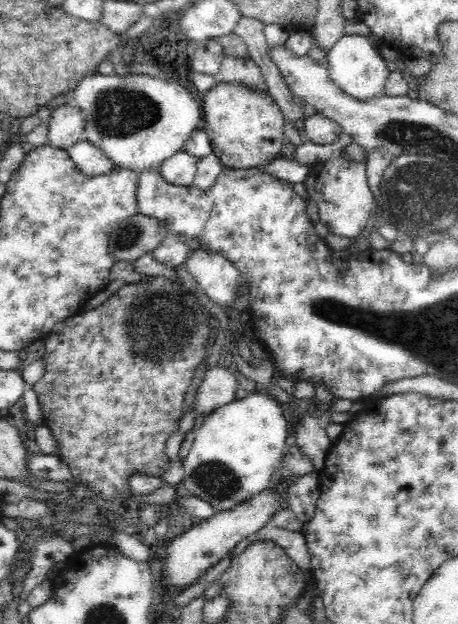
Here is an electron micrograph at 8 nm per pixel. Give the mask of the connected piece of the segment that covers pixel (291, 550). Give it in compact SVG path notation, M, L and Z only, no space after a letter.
M272 522L260 529L253 537L246 538L244 542L240 542L230 550L227 554L229 559L233 559L244 552L254 541L272 541L278 548L284 550L284 554L294 561L296 567L302 569L305 573L312 569L311 554L303 534L278 528Z

